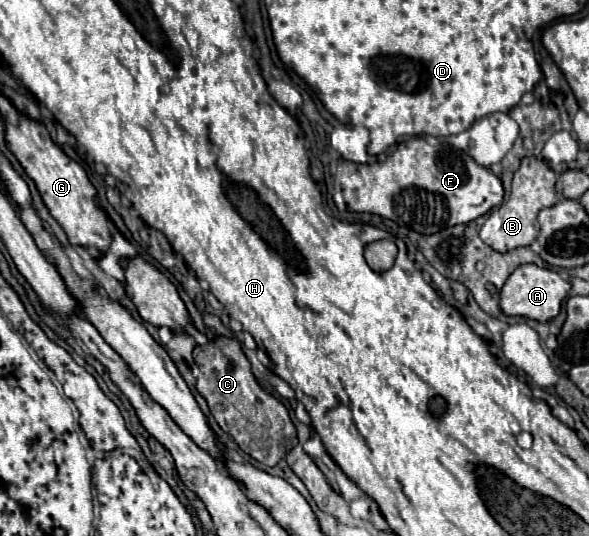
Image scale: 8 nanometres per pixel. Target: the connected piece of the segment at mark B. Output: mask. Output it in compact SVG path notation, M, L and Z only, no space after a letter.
M523 157L521 165L513 177L513 189L511 189L509 201L499 205L489 215L489 219L485 221L485 225L479 231L481 239L499 253L505 253L505 251L519 247L530 247L533 239L539 233L537 213L545 207L553 207L559 201L557 191L555 191L555 183L557 183L557 173L543 159Z

